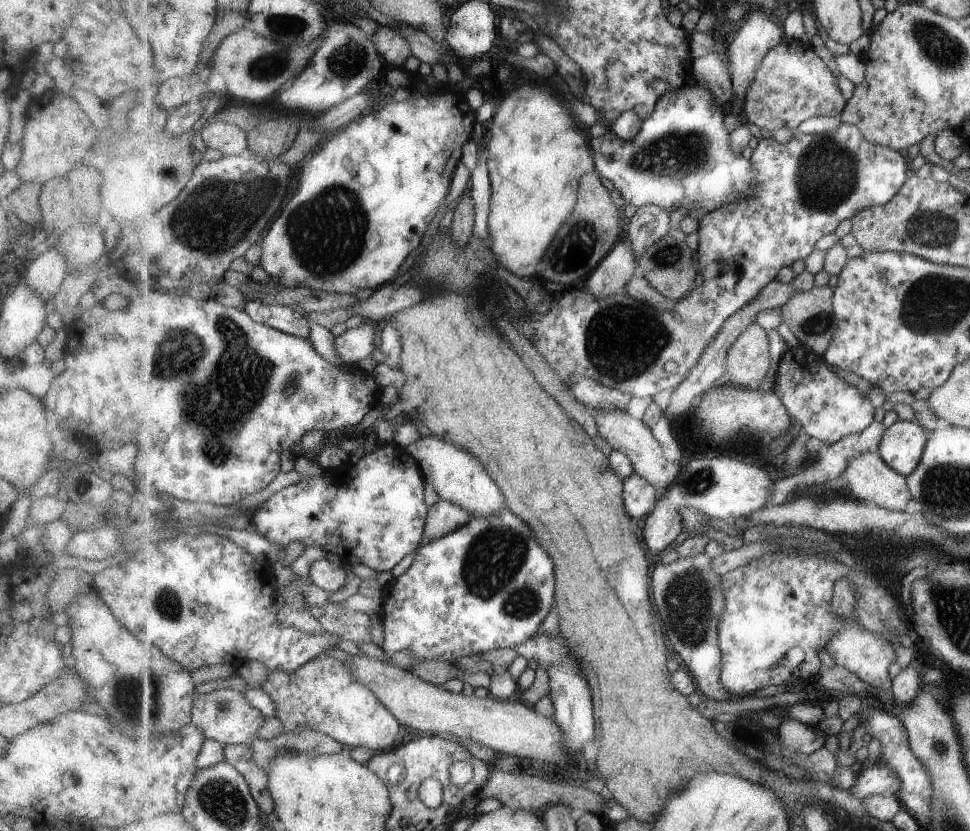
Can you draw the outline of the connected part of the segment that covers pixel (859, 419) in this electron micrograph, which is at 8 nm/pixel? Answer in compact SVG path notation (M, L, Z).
M797 346L786 351L775 372L774 391L784 400L794 422L804 428L809 439L834 445L837 441L853 433L861 432L874 423L873 403L849 384L839 370L805 346Z

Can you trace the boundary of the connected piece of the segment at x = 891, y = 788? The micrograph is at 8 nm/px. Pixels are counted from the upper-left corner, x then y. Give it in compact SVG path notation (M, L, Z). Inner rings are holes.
M875 762L869 768L862 770L857 782L849 788L855 796L863 800L874 794L893 794L900 789L900 780L892 766Z

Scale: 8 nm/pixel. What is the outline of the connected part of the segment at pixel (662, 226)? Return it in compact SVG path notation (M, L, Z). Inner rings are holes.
M645 205L632 216L625 236L636 252L637 260L658 240L672 234L671 215L657 205Z

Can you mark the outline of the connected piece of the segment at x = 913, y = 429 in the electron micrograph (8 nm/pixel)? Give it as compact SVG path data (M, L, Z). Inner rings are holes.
M900 420L886 428L879 453L893 470L909 476L922 460L929 438L917 421Z

